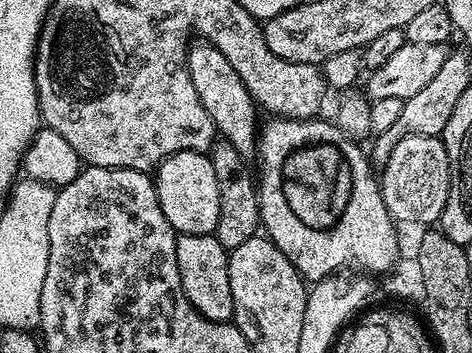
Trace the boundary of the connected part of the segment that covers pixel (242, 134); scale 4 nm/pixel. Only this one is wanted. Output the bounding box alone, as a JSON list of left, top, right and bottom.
[187,41,260,160]

